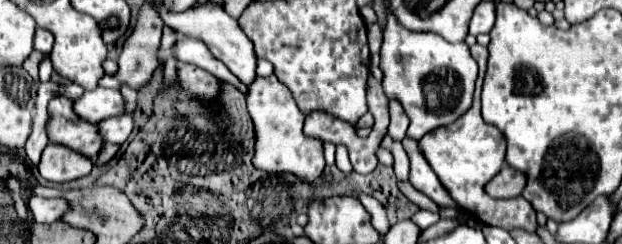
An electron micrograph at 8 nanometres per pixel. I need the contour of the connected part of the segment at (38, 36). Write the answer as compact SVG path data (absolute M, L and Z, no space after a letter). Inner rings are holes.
M37 29L35 31L35 51L49 55L53 49L53 35L49 35L49 31L45 29Z

